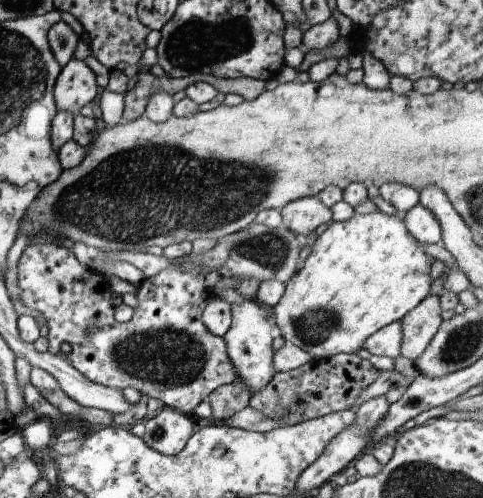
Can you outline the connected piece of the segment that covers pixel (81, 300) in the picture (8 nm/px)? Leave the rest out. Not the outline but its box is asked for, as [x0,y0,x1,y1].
[17,239,237,415]

